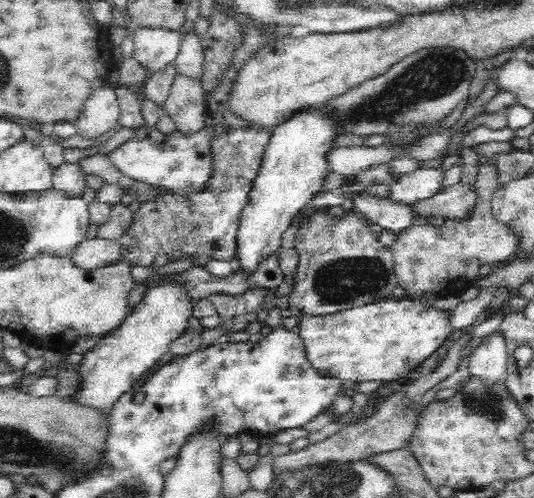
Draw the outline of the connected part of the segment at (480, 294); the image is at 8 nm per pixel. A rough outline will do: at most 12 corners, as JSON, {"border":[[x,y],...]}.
{"border":[[495,286],[478,288],[477,295],[457,305],[451,325],[460,333],[470,330],[495,299]]}

